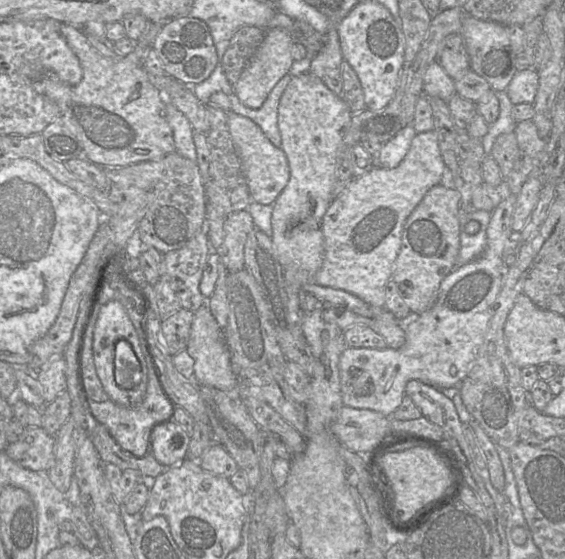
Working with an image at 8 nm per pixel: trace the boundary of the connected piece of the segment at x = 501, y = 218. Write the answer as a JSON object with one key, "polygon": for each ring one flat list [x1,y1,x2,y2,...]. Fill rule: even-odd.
{"polygon":[[510,196,491,211,474,210,490,217,483,229,487,236,483,252,450,272,441,282,434,306,406,322,406,341,401,348,346,348,339,361,345,406,391,416,406,396,405,388,410,380,419,380,450,393,456,391,484,342,492,309,503,287,507,269,502,260,503,251,513,234,518,233,511,229,515,203,516,197]]}

